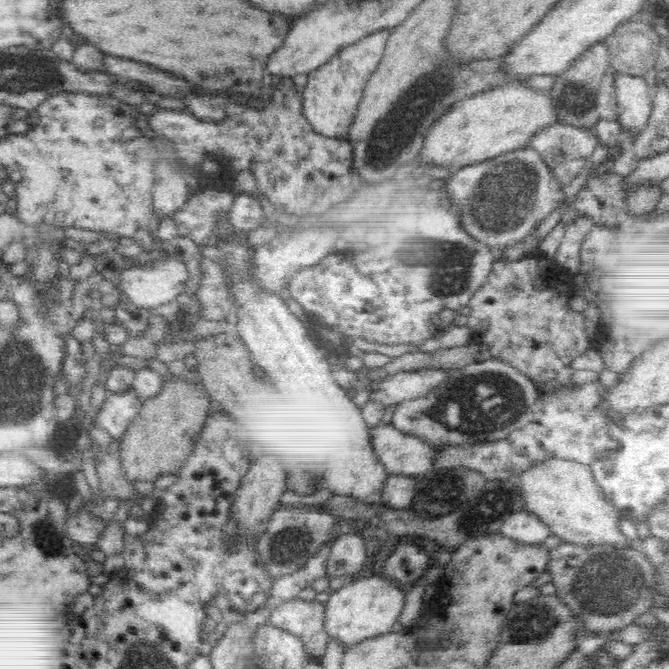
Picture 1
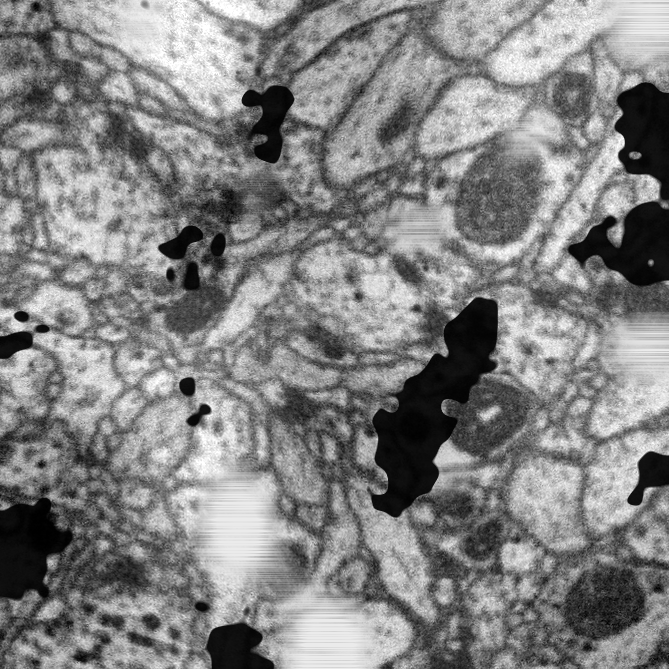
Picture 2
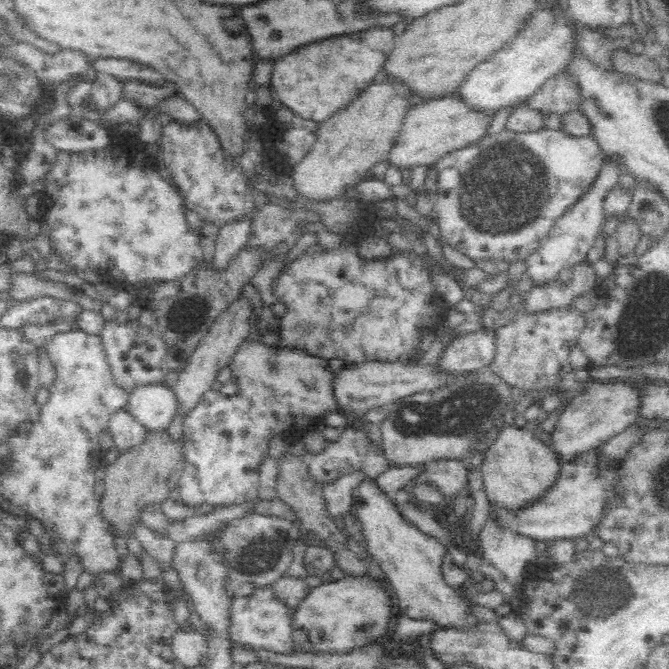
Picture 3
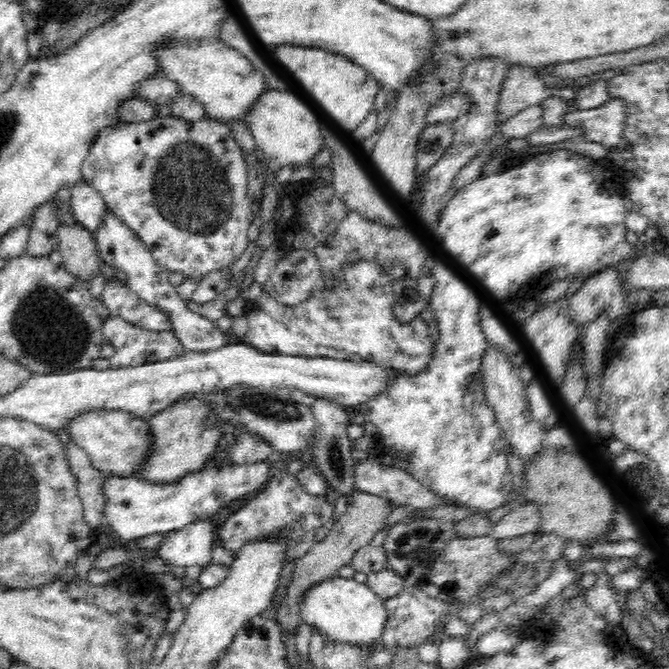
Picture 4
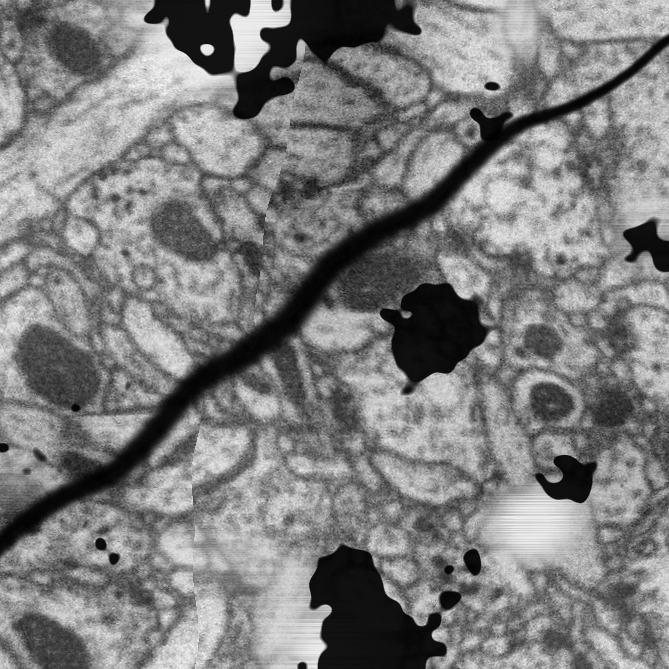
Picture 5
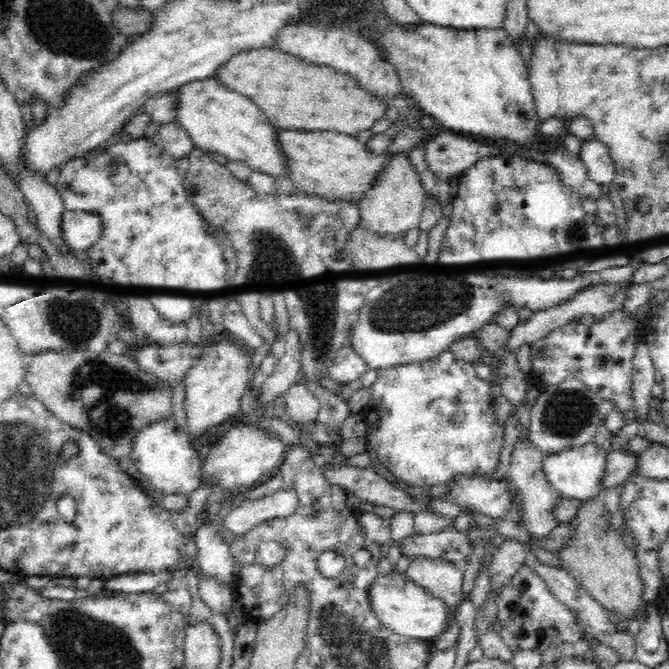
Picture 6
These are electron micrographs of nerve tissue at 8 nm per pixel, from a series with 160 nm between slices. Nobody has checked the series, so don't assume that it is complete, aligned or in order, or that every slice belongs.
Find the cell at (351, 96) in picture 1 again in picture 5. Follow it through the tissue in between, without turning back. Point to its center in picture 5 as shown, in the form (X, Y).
(404, 82)

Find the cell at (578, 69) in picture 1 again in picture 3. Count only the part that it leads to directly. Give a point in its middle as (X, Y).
(558, 96)

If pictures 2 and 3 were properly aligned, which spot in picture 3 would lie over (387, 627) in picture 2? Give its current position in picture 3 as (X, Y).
(376, 597)

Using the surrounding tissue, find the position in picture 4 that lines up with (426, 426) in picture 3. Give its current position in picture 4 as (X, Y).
(261, 414)

